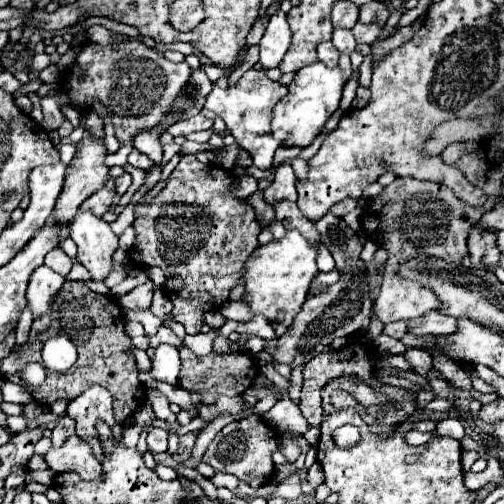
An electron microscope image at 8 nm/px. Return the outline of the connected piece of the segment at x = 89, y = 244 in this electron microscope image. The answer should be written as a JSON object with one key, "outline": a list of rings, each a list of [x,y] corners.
{"outline":[[[78,210],[68,222],[70,238],[78,246],[78,260],[88,268],[92,280],[104,280],[110,274],[112,254],[118,248],[118,236],[110,224],[94,216],[90,210]]]}

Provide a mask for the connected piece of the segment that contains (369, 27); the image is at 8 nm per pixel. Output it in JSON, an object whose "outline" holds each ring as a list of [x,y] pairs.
{"outline":[[[356,24],[352,28],[354,36],[356,36],[356,42],[366,42],[366,44],[372,44],[382,32],[384,32],[386,24]]]}

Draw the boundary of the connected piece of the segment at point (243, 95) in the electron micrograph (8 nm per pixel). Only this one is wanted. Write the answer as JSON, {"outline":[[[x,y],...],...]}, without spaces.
{"outline":[[[252,68],[236,82],[236,86],[220,88],[214,84],[212,92],[206,96],[202,108],[212,110],[216,116],[220,116],[224,120],[226,130],[234,136],[234,140],[240,148],[248,150],[254,166],[258,166],[260,170],[268,170],[274,162],[274,152],[280,146],[280,142],[276,138],[272,138],[272,130],[270,130],[272,110],[286,94],[288,94],[288,86],[270,80],[264,70]]]}

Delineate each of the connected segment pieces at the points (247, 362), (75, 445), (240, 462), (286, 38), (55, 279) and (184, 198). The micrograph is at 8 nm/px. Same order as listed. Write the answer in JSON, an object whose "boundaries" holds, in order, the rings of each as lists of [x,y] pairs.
{"boundaries":[[[[180,346],[180,358],[182,358],[182,370],[180,370],[180,386],[188,392],[192,390],[202,390],[204,404],[212,404],[216,400],[218,394],[224,396],[240,396],[244,394],[246,388],[250,388],[254,384],[254,378],[258,376],[256,372],[256,362],[252,360],[252,356],[242,354],[242,352],[232,352],[232,354],[218,354],[218,352],[210,352],[208,356],[196,356],[192,350],[188,350],[186,346]]],[[[76,434],[70,436],[60,448],[50,448],[44,454],[44,460],[54,472],[76,470],[84,480],[96,480],[102,474],[100,462],[94,458],[88,444],[82,442]]],[[[250,414],[238,422],[232,422],[232,424],[226,424],[216,436],[214,440],[210,442],[208,450],[204,452],[204,462],[210,464],[214,470],[220,470],[220,472],[228,472],[228,474],[234,474],[236,478],[248,482],[250,486],[258,488],[258,486],[264,486],[272,472],[274,472],[274,462],[270,458],[270,454],[278,448],[276,444],[276,436],[272,432],[270,426],[264,426],[264,422],[260,420],[260,416],[256,414]]],[[[278,10],[270,18],[266,32],[260,40],[260,64],[262,64],[262,68],[264,70],[278,68],[284,54],[290,48],[290,42],[292,42],[292,30],[288,26],[286,14],[282,10]]],[[[40,266],[34,270],[30,284],[28,284],[28,290],[26,290],[28,306],[34,314],[34,318],[50,314],[52,296],[56,292],[60,292],[62,284],[64,284],[64,278],[60,274],[56,274],[54,270],[50,270],[48,266]]],[[[182,156],[180,164],[168,178],[166,188],[148,204],[136,206],[136,242],[130,248],[130,258],[134,264],[160,266],[166,274],[166,296],[174,304],[174,320],[184,324],[188,334],[198,334],[204,324],[204,314],[208,310],[222,308],[228,302],[228,294],[242,278],[246,260],[258,246],[260,222],[250,204],[238,200],[232,194],[234,176],[220,164],[202,164],[196,156]]]]}

